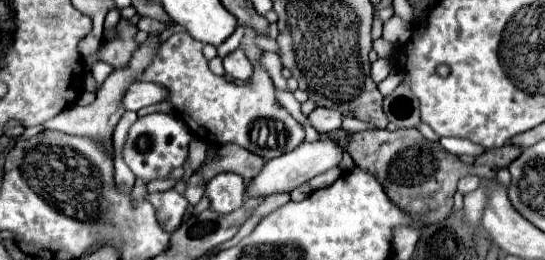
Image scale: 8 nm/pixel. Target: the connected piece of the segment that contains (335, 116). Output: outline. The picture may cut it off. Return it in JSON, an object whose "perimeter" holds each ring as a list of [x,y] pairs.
{"perimeter":[[[316,107],[316,109],[308,115],[310,125],[312,125],[318,133],[330,133],[330,131],[334,131],[334,129],[340,129],[340,119],[342,119],[342,115],[340,115],[338,111],[324,109],[324,107]]]}

